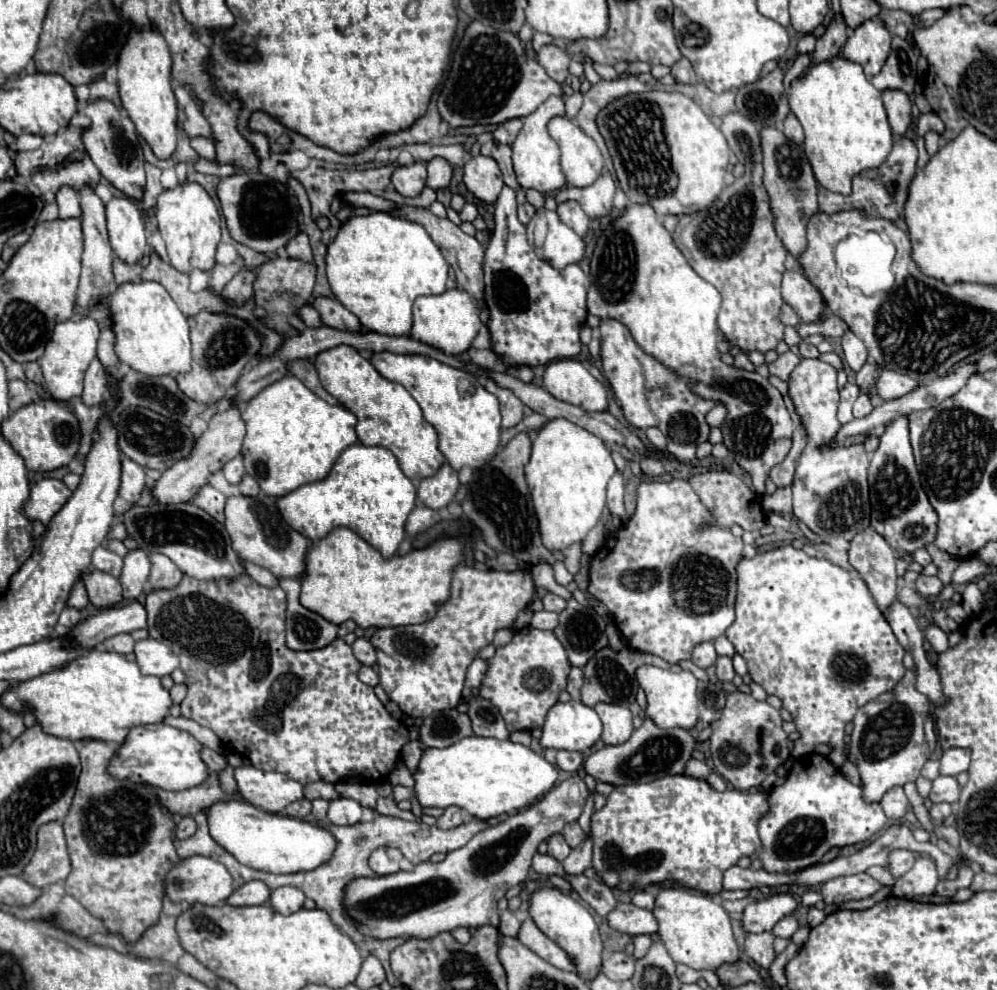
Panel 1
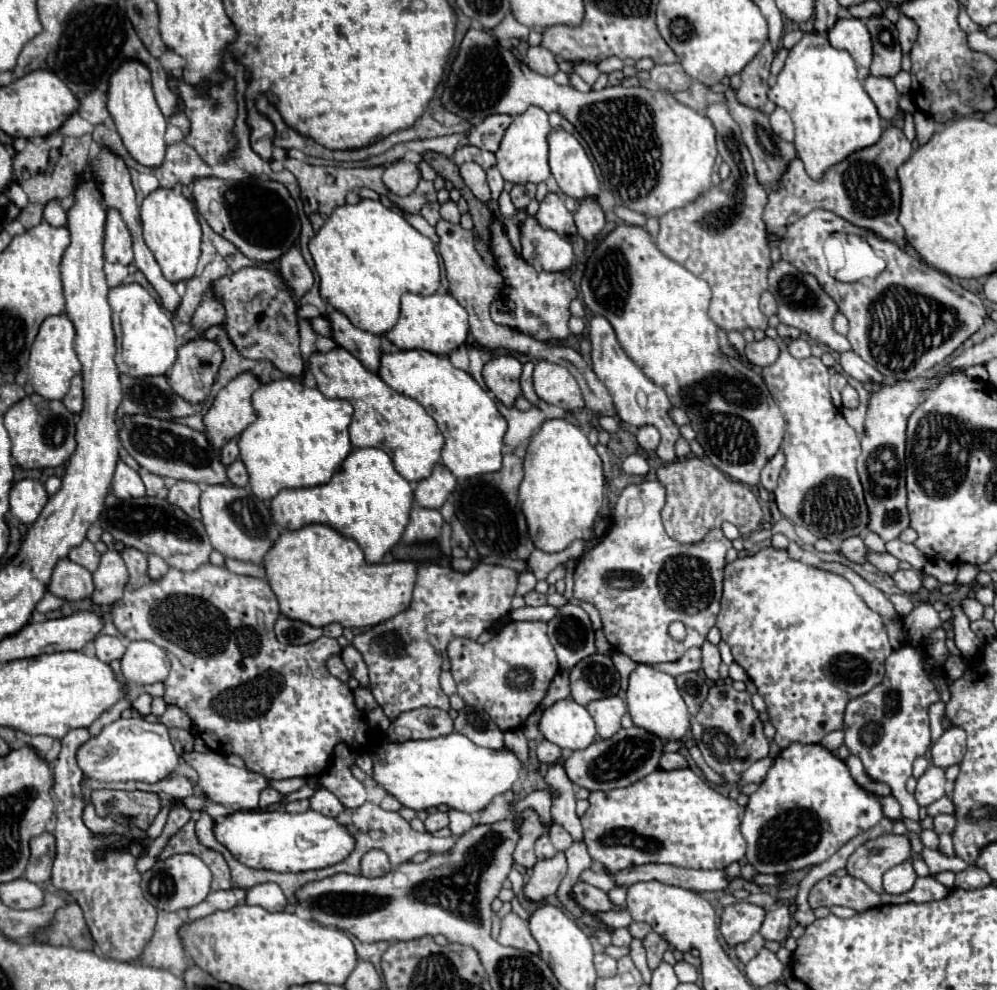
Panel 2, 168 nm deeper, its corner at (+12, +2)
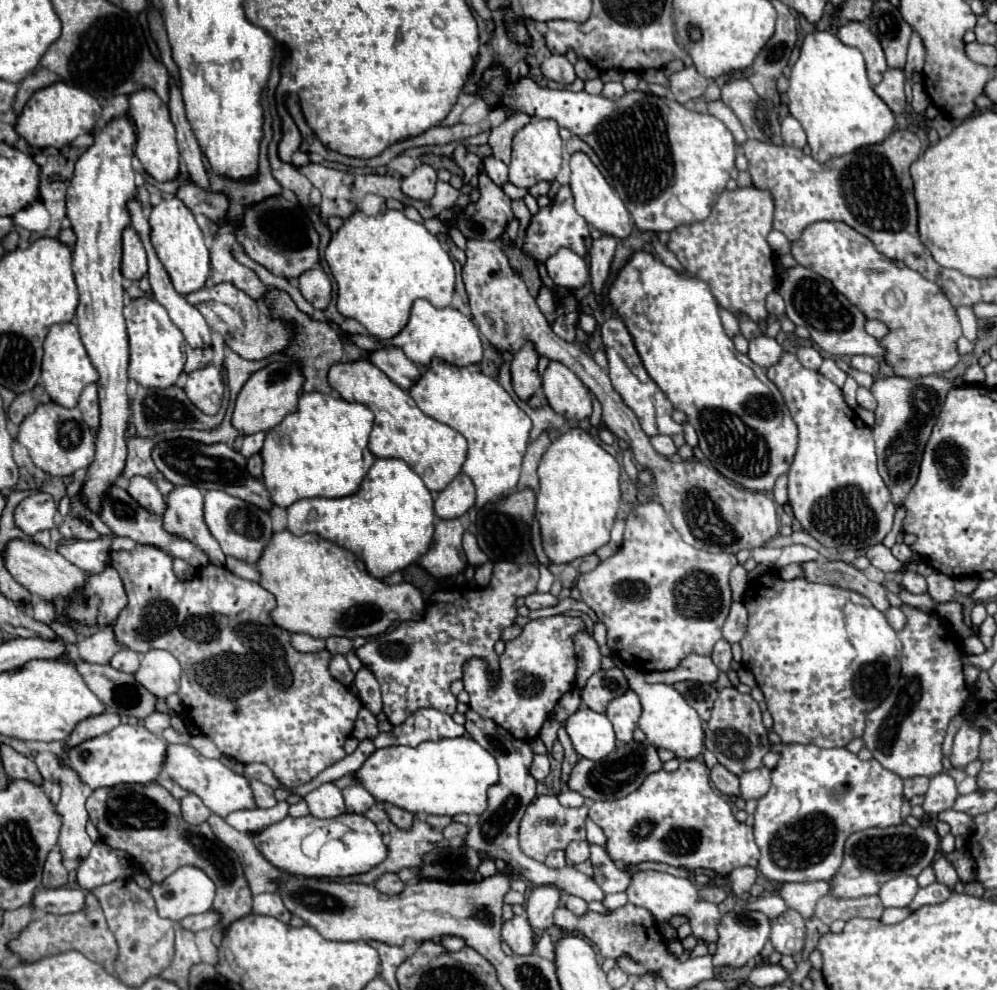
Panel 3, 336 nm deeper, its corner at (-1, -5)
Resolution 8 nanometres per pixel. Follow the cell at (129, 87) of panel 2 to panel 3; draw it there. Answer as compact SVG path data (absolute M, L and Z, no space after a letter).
M144 88L144 92L134 92L130 96L130 108L128 108L128 116L134 120L136 124L136 132L138 132L138 140L136 140L136 156L142 162L144 170L158 182L166 182L166 180L174 180L178 176L178 168L180 168L180 154L178 154L178 146L176 146L176 136L174 136L174 126L170 122L170 114L168 114L168 106L156 96L156 92Z

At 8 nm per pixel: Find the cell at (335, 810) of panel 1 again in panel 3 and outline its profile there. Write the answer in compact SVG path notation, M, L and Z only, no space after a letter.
M322 784L320 788L312 790L304 800L310 808L310 814L316 818L336 818L346 810L342 792L334 784Z

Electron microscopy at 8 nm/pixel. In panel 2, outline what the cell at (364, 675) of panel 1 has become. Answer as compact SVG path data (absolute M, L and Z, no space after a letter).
M337 655L337 657L331 657L331 659L327 661L327 667L329 667L329 671L331 671L337 679L341 679L341 681L349 681L349 679L351 679L349 669L343 665L343 661L341 661L339 655Z

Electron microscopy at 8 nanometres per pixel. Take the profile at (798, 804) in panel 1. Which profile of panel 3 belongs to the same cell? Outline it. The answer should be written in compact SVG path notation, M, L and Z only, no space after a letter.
M774 744L772 752L780 754L778 764L772 768L772 786L758 800L754 812L754 836L762 852L760 872L772 882L812 882L830 880L844 856L844 842L852 832L864 828L888 828L902 822L902 788L904 780L888 772L878 760L860 760L846 748L818 748L814 744Z

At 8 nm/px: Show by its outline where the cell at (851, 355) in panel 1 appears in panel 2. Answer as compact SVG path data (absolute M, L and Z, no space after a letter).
M779 261L769 269L769 291L775 295L775 301L779 307L777 317L781 319L781 323L797 327L803 333L809 333L815 341L827 345L829 349L833 349L837 353L851 351L851 343L847 341L847 337L839 335L831 323L837 313L837 303L823 293L823 289L819 287L819 283L813 275L799 273L787 261Z

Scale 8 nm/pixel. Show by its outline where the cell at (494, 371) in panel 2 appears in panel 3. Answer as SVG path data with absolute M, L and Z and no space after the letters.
M530 340L514 354L510 370L512 370L512 384L516 394L522 400L528 400L542 384L538 374L538 352Z

